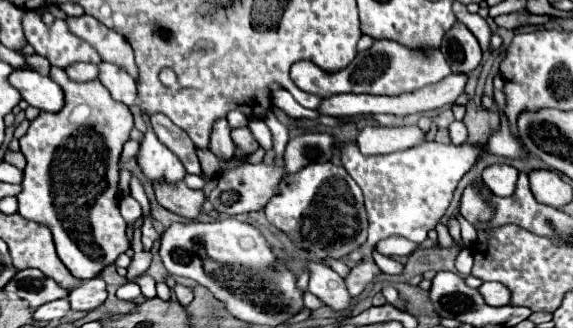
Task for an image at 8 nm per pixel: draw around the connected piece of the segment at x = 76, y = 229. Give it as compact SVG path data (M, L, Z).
M58 66L50 68L50 78L66 94L66 102L60 112L40 112L40 116L30 122L28 132L20 138L20 150L26 156L26 168L22 170L22 184L20 184L22 192L18 194L18 214L48 226L50 232L64 232L66 268L76 278L90 280L106 264L114 262L118 254L130 248L126 236L126 222L120 216L116 204L116 190L118 190L118 172L120 172L120 152L130 136L130 130L134 128L134 118L124 102L112 100L110 92L102 86L100 80L76 84Z

